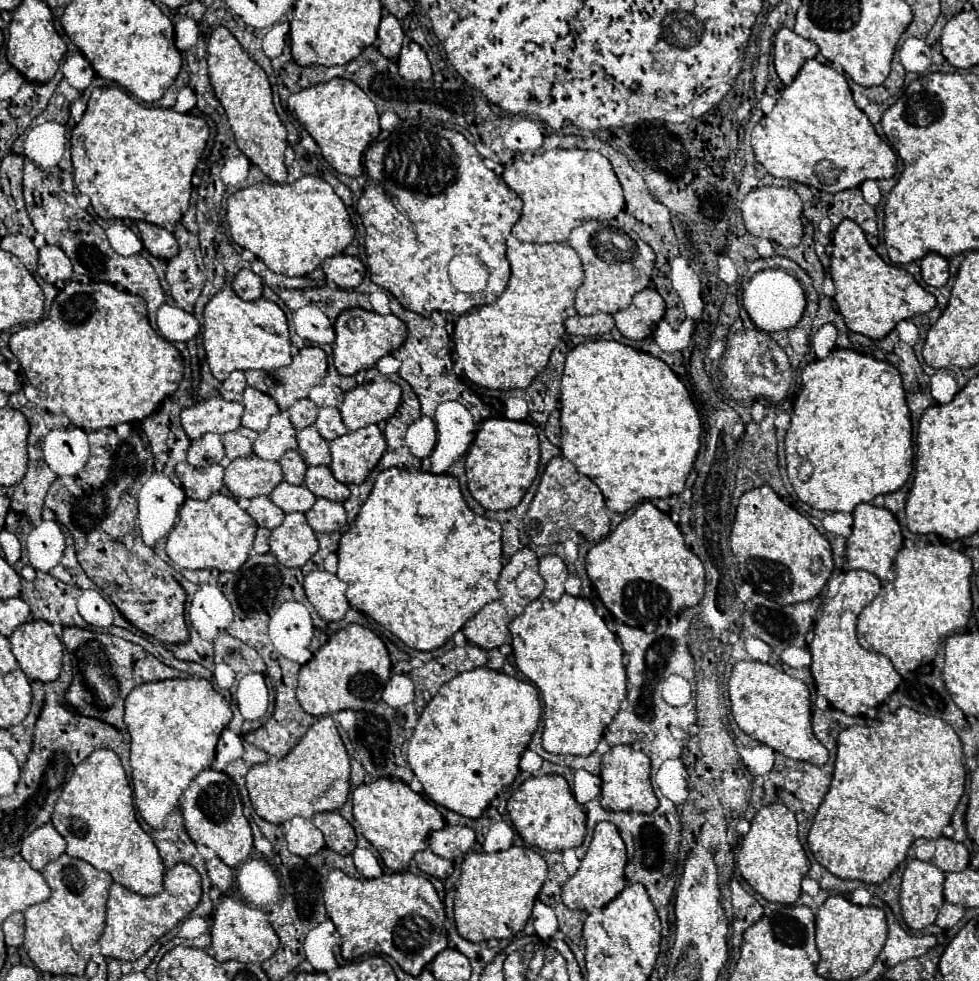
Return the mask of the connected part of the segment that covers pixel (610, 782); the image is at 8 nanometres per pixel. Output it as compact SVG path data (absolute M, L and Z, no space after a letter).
M626 744L610 748L602 756L602 806L606 810L626 810L626 812L644 812L652 814L658 808L658 798L650 784L650 758Z

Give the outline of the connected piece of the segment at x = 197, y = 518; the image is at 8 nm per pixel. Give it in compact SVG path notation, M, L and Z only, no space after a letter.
M214 492L206 500L186 498L180 506L178 524L170 530L166 542L166 554L170 560L188 570L222 570L234 572L238 570L252 554L252 544L258 525L256 520L244 512L236 498L226 496L222 492Z

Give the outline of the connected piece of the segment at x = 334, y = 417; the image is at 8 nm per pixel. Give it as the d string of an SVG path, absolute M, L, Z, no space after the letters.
M320 408L314 426L318 428L320 436L324 436L324 440L334 440L336 436L342 436L348 432L338 408Z

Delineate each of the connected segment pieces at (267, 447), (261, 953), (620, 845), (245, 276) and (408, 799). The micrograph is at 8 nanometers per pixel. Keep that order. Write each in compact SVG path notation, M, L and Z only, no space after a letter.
M276 414L270 418L270 426L254 442L254 454L264 460L280 460L282 454L296 446L296 430L286 414Z
M235 896L220 898L210 928L210 947L216 952L216 960L238 960L244 964L259 963L270 959L279 946L279 937L269 924L267 914L260 908L252 908Z
M612 822L596 824L594 840L586 850L586 856L582 858L578 872L570 876L570 880L562 888L562 902L574 910L592 910L598 906L606 906L626 886L624 866L626 866L626 846L616 826Z
M240 270L236 278L232 280L232 290L242 298L242 300L256 300L262 294L262 278L256 276L252 270Z
M380 778L358 786L352 792L352 804L358 830L380 852L382 862L390 870L404 870L418 850L428 848L428 836L444 826L444 818L432 802L412 792L408 784L392 778Z

